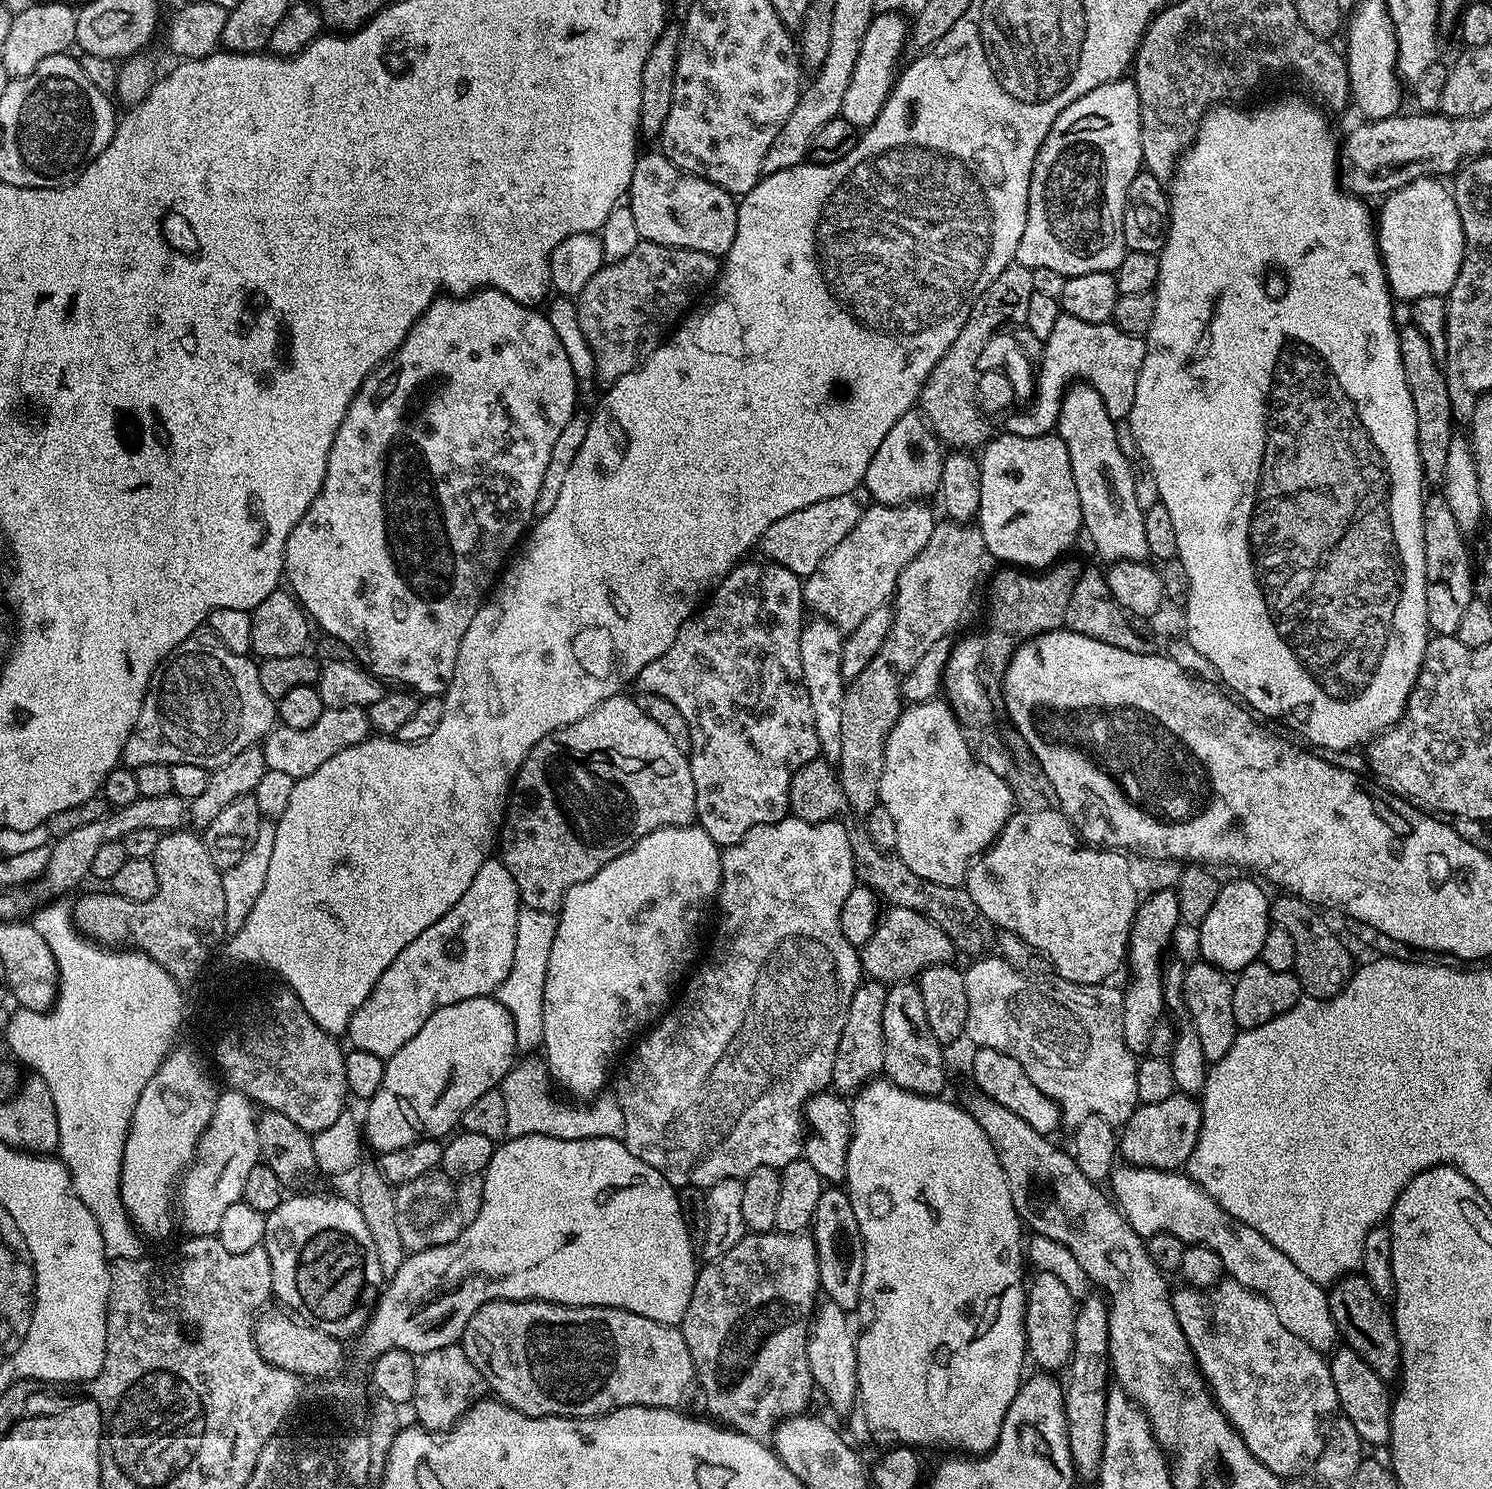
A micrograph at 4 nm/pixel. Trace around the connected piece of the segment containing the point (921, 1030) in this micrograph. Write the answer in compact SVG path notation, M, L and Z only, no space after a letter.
M901 982L891 985L886 994L886 1006L882 1006L882 1038L884 1039L883 1075L902 1090L910 1090L919 1096L939 1097L944 1088L945 1049L934 1038L930 1021L926 1018L926 1006L922 1006L920 985Z

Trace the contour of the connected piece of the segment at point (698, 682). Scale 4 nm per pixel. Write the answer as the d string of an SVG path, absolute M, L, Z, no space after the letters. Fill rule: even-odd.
M764 558L759 559L749 559L747 562L737 564L716 585L703 607L693 611L692 615L688 617L688 621L678 630L678 634L674 634L674 642L670 642L670 650L666 650L666 654L662 654L662 658L654 658L654 662L642 666L642 670L634 681L635 687L638 686L637 689L640 692L649 692L667 698L679 710L682 718L686 718L686 726L690 726L690 746L692 747L691 752L687 753L687 758L690 774L694 778L695 823L706 834L710 834L710 838L718 846L736 844L754 826L773 824L789 815L788 795L794 774L799 768L806 766L806 762L815 760L821 755L818 730L814 730L814 710L810 706L810 694L806 690L802 678L800 643L802 642L802 630L806 623L804 586L801 577L794 575L789 568L771 563Z

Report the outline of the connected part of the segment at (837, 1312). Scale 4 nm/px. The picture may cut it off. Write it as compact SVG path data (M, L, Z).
M824 1298L817 1303L808 1329L808 1361L812 1383L824 1391L828 1404L844 1416L858 1404L858 1362L856 1361L856 1336L848 1325L849 1313L843 1312L834 1302Z

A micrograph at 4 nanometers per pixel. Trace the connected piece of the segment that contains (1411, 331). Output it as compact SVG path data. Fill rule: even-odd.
M1411 322L1405 324L1405 328L1403 325L1399 329L1400 353L1402 370L1406 374L1406 386L1410 390L1410 398L1414 398L1414 418L1418 422L1418 454L1424 467L1425 481L1429 485L1439 485L1444 479L1444 459L1448 441L1454 432L1450 390L1446 390L1441 361L1436 360L1430 351L1430 342L1426 342L1426 334L1422 334L1422 330L1418 330Z

